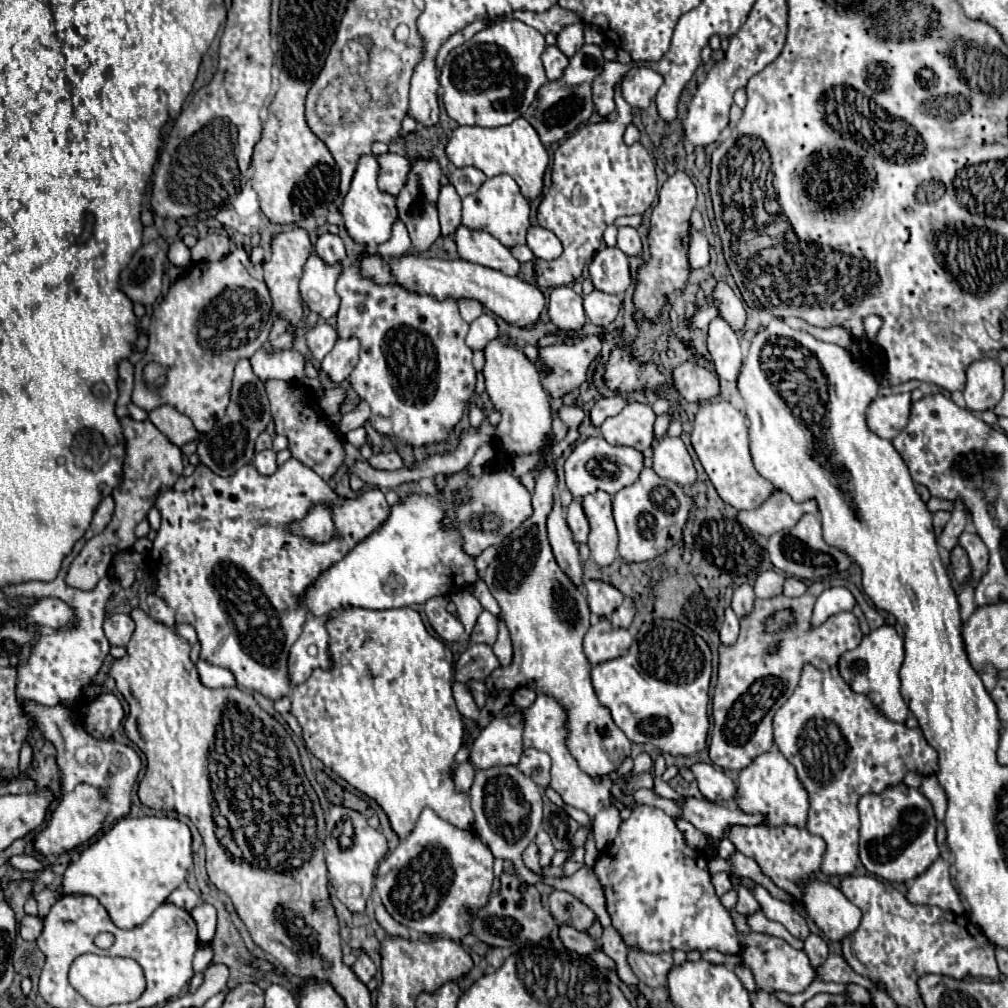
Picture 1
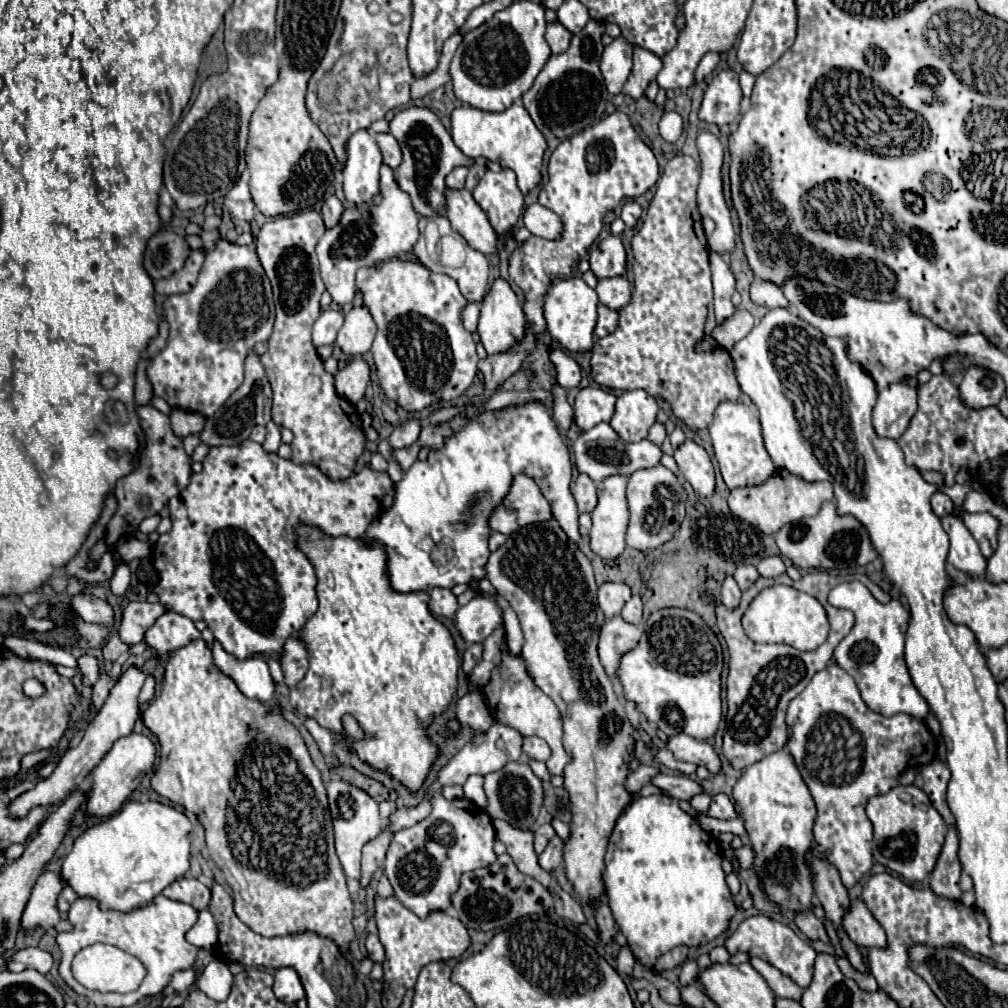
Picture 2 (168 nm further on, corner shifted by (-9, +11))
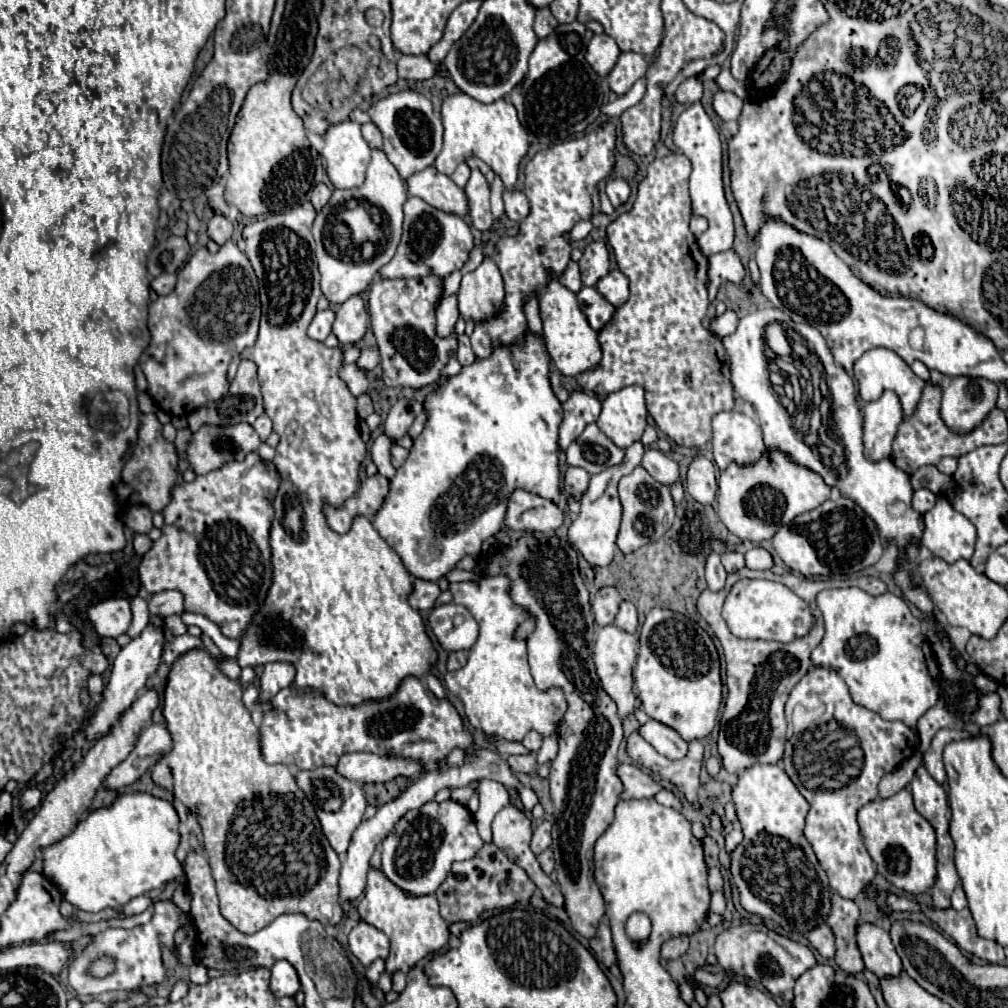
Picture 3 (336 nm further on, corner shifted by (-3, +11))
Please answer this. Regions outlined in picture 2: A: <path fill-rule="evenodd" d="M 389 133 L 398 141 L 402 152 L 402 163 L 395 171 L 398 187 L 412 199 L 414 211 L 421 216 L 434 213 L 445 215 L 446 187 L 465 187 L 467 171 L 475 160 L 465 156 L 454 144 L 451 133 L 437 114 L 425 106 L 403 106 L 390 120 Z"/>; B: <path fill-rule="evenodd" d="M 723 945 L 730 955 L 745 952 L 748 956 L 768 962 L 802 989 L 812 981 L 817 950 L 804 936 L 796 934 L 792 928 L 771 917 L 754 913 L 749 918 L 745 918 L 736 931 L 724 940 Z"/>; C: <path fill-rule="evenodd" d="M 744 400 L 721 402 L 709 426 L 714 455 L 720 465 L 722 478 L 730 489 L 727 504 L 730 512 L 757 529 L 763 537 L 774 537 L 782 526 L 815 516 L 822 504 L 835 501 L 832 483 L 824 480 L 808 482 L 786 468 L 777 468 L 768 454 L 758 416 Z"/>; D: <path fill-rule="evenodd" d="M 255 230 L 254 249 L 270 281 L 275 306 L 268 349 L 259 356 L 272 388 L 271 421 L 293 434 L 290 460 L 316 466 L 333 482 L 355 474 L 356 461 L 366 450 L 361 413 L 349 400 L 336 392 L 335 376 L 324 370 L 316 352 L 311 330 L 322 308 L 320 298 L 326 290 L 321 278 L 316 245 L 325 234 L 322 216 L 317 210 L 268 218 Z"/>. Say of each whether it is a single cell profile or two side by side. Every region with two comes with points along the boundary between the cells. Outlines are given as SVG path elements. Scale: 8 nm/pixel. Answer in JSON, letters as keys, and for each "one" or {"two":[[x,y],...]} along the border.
{"A":{"two":[[467,169],[462,166],[456,166],[445,177],[444,182],[446,186]]},"B":"one","C":{"two":[[777,469],[758,484],[738,486],[730,489]]},"D":"one"}

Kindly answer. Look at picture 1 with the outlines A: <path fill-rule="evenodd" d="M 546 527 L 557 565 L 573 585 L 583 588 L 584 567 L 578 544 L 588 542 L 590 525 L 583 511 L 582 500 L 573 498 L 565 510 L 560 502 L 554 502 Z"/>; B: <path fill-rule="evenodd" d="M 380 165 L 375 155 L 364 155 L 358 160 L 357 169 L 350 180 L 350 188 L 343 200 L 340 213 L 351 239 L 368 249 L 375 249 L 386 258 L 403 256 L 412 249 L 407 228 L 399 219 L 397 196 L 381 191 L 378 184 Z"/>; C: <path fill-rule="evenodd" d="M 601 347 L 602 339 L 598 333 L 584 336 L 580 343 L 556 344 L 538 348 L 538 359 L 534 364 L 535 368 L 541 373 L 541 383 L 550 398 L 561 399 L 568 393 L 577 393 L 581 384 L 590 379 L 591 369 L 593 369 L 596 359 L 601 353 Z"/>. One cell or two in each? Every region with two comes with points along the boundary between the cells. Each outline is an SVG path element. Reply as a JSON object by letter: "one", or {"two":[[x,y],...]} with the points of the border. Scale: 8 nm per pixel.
{"A":{"two":[[565,510],[566,525],[570,530],[572,539],[577,544]]},"B":{"two":[[399,221],[392,226],[388,239],[374,248]]},"C":"one"}

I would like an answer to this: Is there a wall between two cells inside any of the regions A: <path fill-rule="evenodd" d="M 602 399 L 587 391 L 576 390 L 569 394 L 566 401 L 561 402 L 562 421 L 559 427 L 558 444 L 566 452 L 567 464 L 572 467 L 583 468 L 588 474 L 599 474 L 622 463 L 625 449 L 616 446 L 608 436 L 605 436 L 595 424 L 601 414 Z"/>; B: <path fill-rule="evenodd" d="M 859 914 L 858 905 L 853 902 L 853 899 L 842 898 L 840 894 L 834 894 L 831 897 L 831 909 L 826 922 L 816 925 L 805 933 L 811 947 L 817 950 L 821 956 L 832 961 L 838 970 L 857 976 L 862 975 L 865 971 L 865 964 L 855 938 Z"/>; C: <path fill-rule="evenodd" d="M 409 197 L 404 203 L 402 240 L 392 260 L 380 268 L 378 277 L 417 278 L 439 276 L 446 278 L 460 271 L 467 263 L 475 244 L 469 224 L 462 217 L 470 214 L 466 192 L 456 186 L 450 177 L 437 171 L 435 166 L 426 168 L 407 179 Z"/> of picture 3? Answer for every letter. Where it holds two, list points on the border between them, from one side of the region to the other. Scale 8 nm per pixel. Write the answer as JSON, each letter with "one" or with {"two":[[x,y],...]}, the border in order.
{"A":{"two":[[594,423],[591,421],[564,450]]},"B":{"two":[[824,923],[831,929],[834,937],[835,951],[832,960]]},"C":{"two":[[409,196],[415,195],[434,207],[446,213],[458,215],[461,218]]}}

